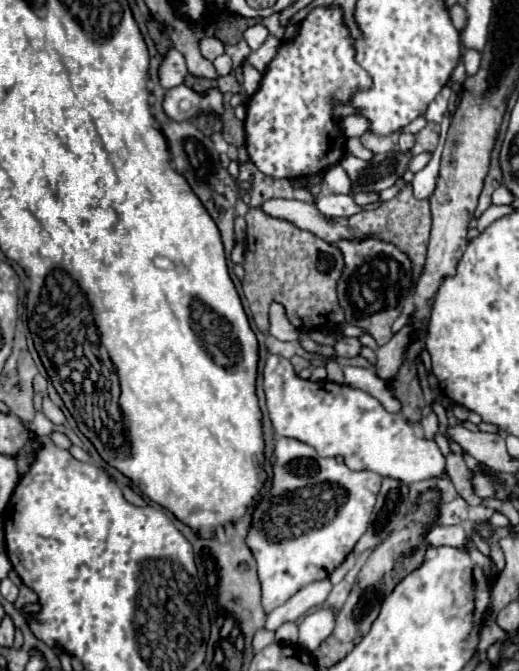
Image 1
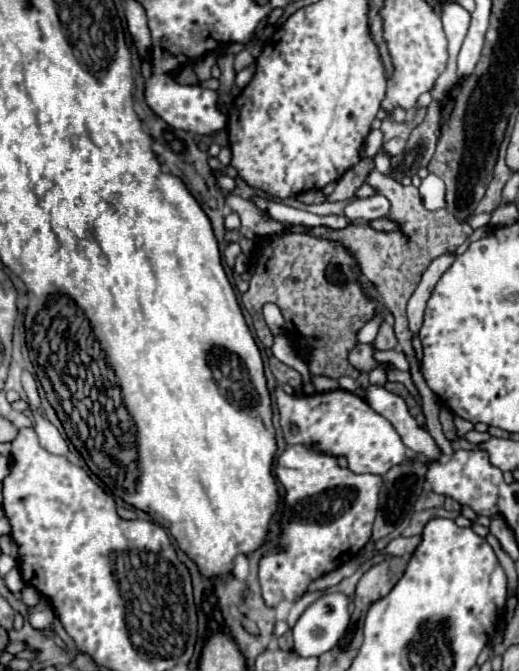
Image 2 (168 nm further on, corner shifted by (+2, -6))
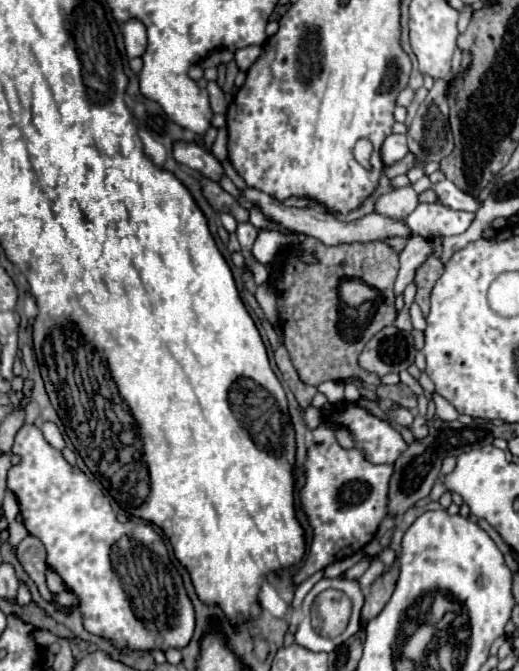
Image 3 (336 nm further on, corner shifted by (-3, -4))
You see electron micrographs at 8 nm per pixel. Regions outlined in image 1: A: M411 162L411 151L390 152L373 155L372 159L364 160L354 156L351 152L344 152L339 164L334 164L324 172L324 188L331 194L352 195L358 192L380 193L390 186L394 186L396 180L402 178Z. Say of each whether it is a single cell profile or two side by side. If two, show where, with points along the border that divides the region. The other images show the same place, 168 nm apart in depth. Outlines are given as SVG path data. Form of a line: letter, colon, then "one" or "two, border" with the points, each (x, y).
A: two, border (339, 163), (349, 177), (349, 194)

